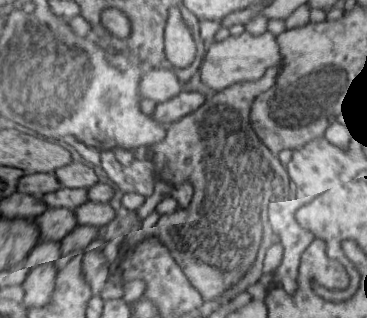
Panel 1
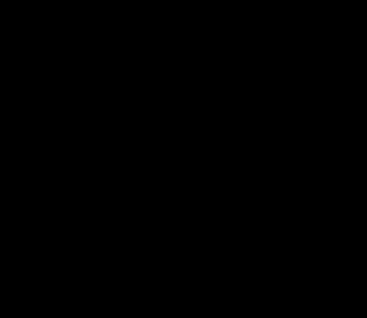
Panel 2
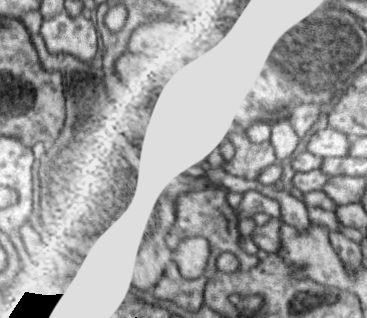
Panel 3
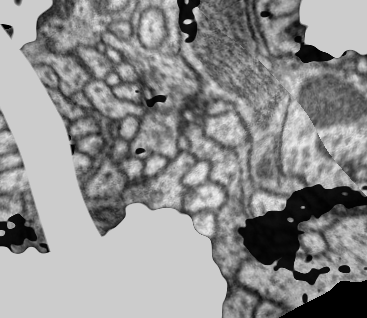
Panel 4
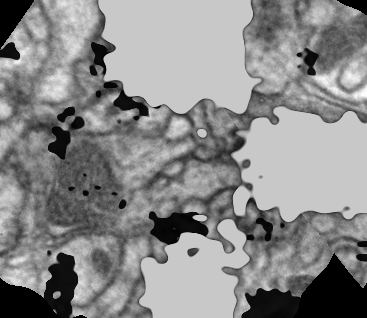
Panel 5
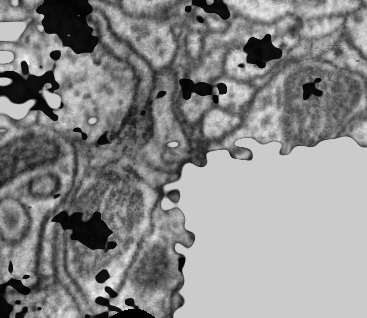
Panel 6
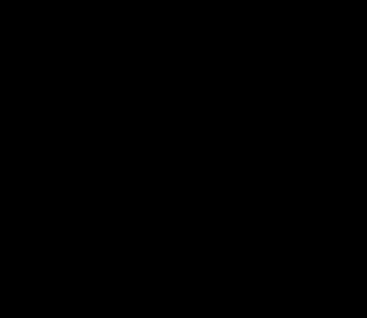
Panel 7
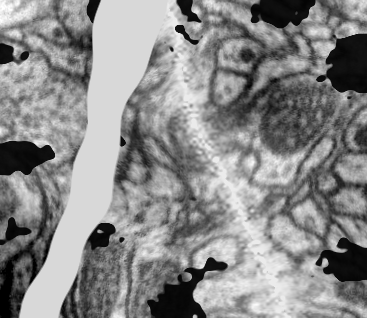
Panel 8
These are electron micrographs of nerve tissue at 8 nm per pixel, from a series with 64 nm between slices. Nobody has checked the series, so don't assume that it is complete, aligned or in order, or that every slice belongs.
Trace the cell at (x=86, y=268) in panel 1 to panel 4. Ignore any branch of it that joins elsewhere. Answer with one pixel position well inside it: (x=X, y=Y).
(x=96, y=64)

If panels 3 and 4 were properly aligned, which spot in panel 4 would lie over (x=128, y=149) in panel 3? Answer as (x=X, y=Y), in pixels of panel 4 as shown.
(x=223, y=101)

